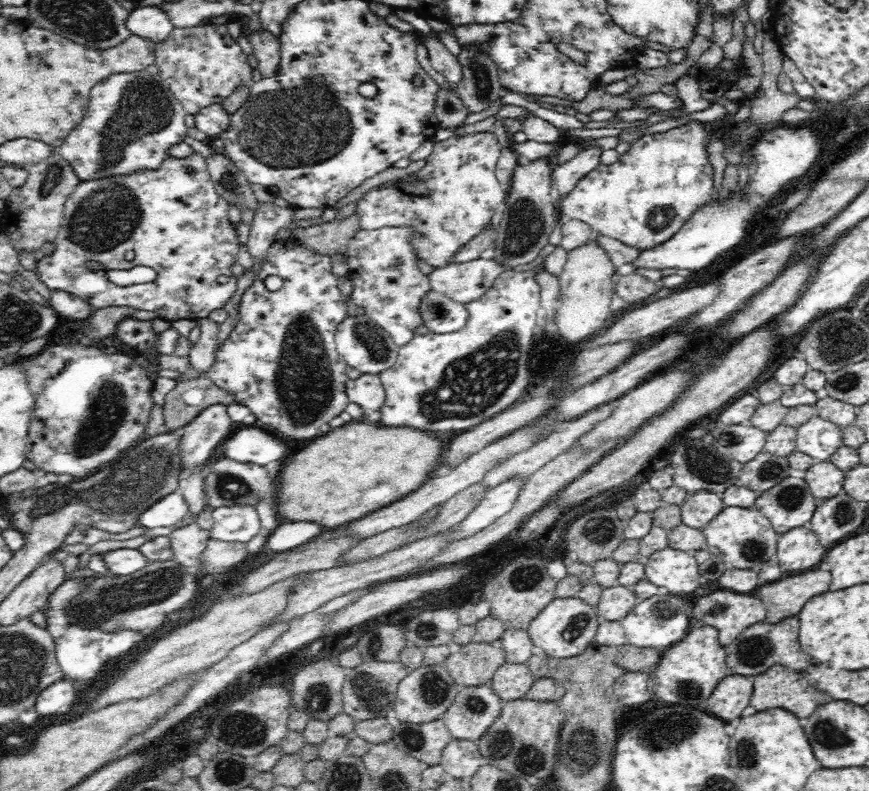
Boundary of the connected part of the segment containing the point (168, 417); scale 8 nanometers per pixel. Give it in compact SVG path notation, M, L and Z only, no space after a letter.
M206 376L183 382L178 380L165 396L162 406L164 422L169 430L179 432L205 408L216 404L228 406L232 402L232 394L218 388Z

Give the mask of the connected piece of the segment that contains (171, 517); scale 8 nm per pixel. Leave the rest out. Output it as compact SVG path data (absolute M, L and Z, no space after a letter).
M177 489L161 500L154 502L138 516L138 524L146 529L179 526L187 521L188 504Z

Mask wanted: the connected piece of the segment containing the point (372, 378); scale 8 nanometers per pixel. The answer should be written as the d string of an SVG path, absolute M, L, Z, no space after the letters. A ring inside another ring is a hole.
M361 374L356 380L346 382L346 393L352 403L360 405L366 412L376 412L384 404L386 391L380 375Z

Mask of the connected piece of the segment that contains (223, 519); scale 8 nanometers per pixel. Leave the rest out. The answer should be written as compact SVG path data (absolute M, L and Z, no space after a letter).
M224 506L213 509L211 538L215 540L240 541L247 544L261 529L256 508L251 506Z

